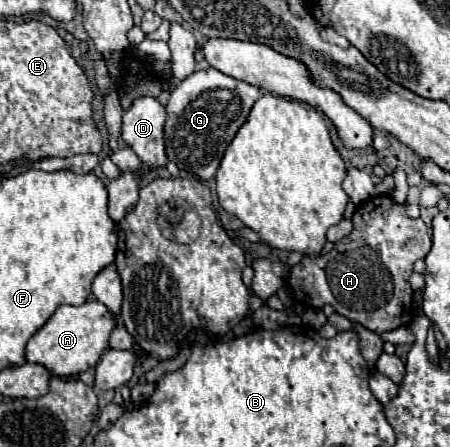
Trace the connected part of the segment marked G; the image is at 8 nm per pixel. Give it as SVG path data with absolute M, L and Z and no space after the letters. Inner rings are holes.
M202 69L194 71L188 79L184 79L170 95L170 101L166 105L166 125L164 125L164 139L166 139L166 155L170 161L174 161L182 171L188 171L204 181L212 179L220 159L236 135L238 127L246 121L250 107L260 97L260 89L238 81L234 77L228 77L220 73L218 69ZM216 91L230 91L234 99L216 99Z

